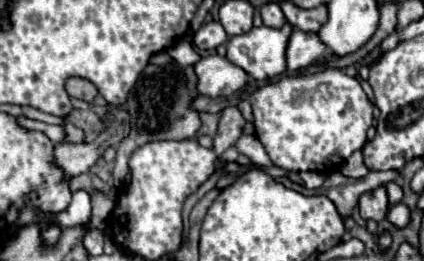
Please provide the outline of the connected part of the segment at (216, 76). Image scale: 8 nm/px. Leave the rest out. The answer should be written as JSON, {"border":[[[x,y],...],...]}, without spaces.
{"border":[[[208,55],[200,59],[194,65],[194,71],[198,77],[198,85],[196,85],[198,95],[210,99],[228,97],[248,83],[248,75],[220,55]]]}

